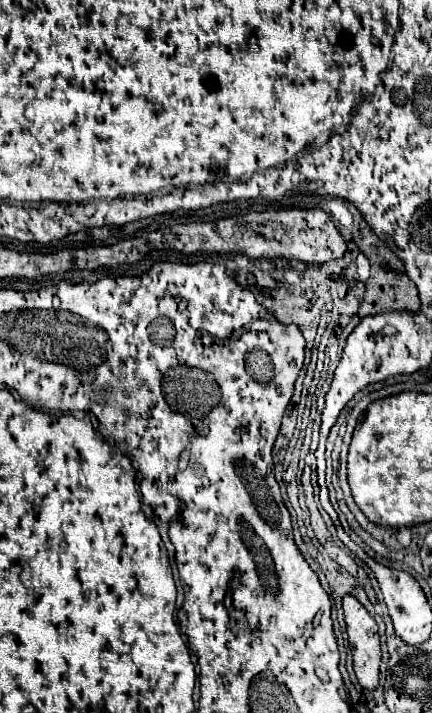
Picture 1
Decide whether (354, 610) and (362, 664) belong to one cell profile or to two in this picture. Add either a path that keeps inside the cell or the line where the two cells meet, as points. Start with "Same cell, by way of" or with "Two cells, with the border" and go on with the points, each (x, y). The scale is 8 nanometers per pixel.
Same cell, by way of (360, 659)

